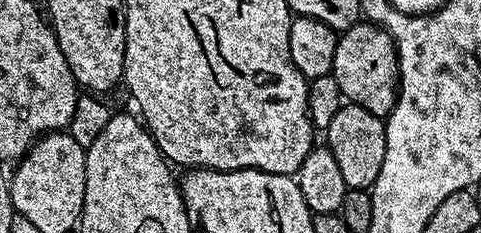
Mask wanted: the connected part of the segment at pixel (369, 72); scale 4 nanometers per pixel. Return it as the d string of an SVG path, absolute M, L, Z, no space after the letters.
M359 22L338 35L331 74L348 103L363 106L363 110L384 118L397 101L397 44L377 24Z

